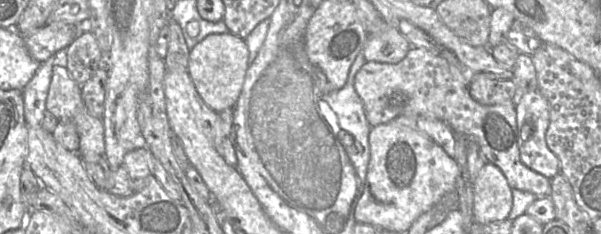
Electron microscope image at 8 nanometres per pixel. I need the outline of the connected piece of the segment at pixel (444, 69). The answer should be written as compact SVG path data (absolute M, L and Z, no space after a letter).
M412 46L406 57L399 63L366 62L356 73L354 89L362 100L366 119L371 127L400 117L440 120L447 124L457 136L474 139L487 162L494 164L502 171L512 189L530 192L537 197L550 195L551 179L530 169L520 159L515 103L480 104L470 95L469 83L461 72L437 53Z

